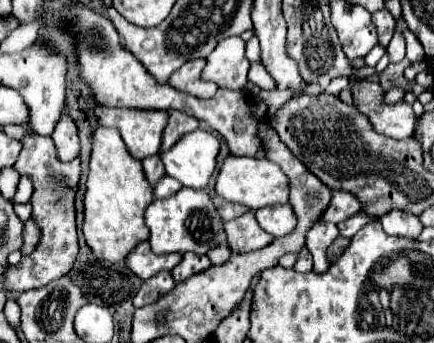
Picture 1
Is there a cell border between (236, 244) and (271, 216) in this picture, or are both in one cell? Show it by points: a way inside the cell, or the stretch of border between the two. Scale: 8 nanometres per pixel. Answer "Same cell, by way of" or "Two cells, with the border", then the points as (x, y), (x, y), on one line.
Two cells, with the border (254, 211), (255, 218), (257, 219), (259, 226), (261, 226), (261, 228), (266, 233), (273, 235), (276, 239)

